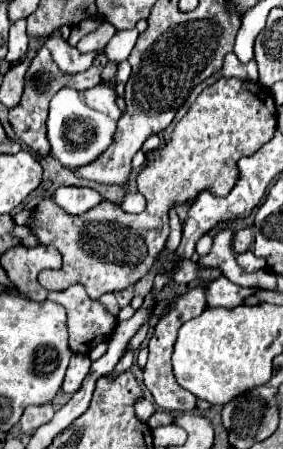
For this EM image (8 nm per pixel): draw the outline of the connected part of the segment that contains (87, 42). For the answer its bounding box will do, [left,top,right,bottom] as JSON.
[78,18,116,52]

